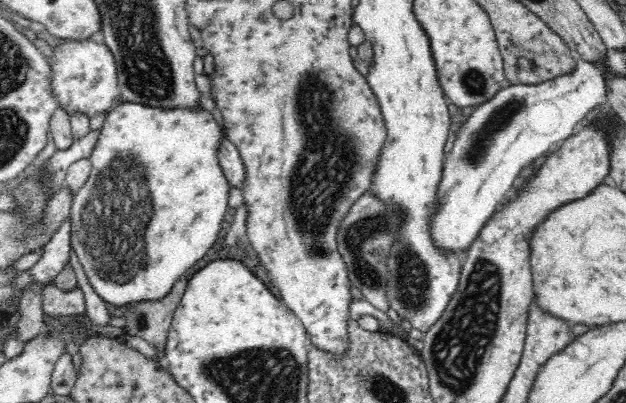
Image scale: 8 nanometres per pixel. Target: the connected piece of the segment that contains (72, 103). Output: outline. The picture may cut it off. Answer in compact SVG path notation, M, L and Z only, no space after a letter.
M88 39L65 40L54 46L49 61L49 90L58 108L68 116L85 116L88 120L104 116L120 98L115 59L104 43Z

